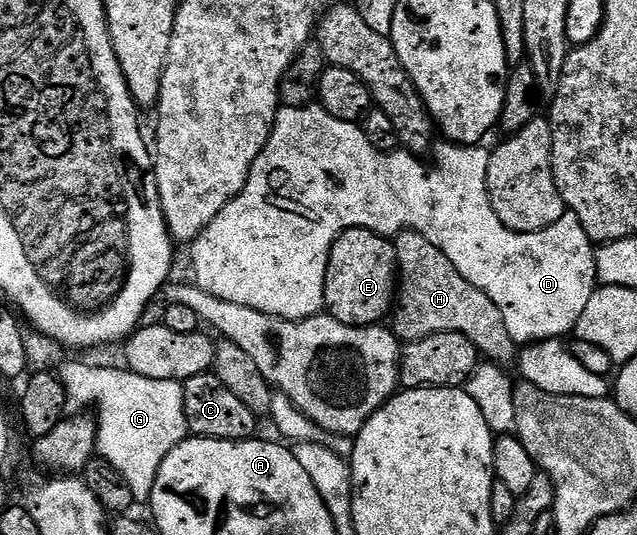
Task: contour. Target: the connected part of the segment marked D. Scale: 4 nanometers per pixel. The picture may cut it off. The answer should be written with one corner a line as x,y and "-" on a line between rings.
317,103
305,105
302,109
296,107
279,108
276,123
272,127
272,135
268,139
264,151
260,151
256,163
252,163
248,183
244,183
240,195
236,195
236,199
227,203
224,211
220,211
220,215
216,215
216,219
212,219
212,223
208,223
208,227
204,227
204,231
192,242
190,253
196,263
197,285
204,291
208,291
208,295
216,295
216,299
224,299
228,303
240,303
240,307
252,307
256,311
264,311
264,315
272,315
285,321
303,321
309,317
317,317
323,312
326,303
324,283
328,271
328,255
342,232
346,229
367,229
391,239
407,231
419,233
424,235
424,239
428,239
428,243
432,243
438,250
444,252
448,259
451,259
453,265
460,271
460,275
464,276
468,283
472,283
478,290
484,291
496,303
496,307
500,307
500,315
504,315
504,327
508,327
512,331
526,329
528,340
542,341
539,345
528,346
523,353
522,350
520,353
522,373
526,376
523,378
529,384
549,393
557,393
560,397
610,397
612,385
606,377
588,371
588,367
584,367
584,364
576,359
570,347
562,346
558,341
550,341
553,337
562,337
565,333
573,334
577,330
580,315
584,312
584,307
588,307
588,299
592,299
595,289
599,288
600,285
598,272
593,265
596,245
586,234
584,227
580,227
580,219
576,219
574,213
567,212
563,220
552,223
552,227
548,227
544,231
536,231
535,233
518,233
504,227
504,223
500,221
496,211
492,210
492,203
486,186
490,153
477,145
456,145
447,141
441,142
439,147
438,169
433,169
432,166
422,162
425,160
421,156
413,153
405,151
378,153
376,147
372,147
372,143
368,143
364,131
355,122
336,119
336,115
328,115
328,111
324,111
321,105

